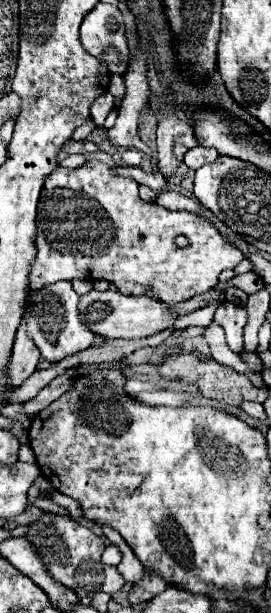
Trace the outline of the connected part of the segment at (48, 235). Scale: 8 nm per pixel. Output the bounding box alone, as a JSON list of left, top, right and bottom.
[30,161,244,305]

